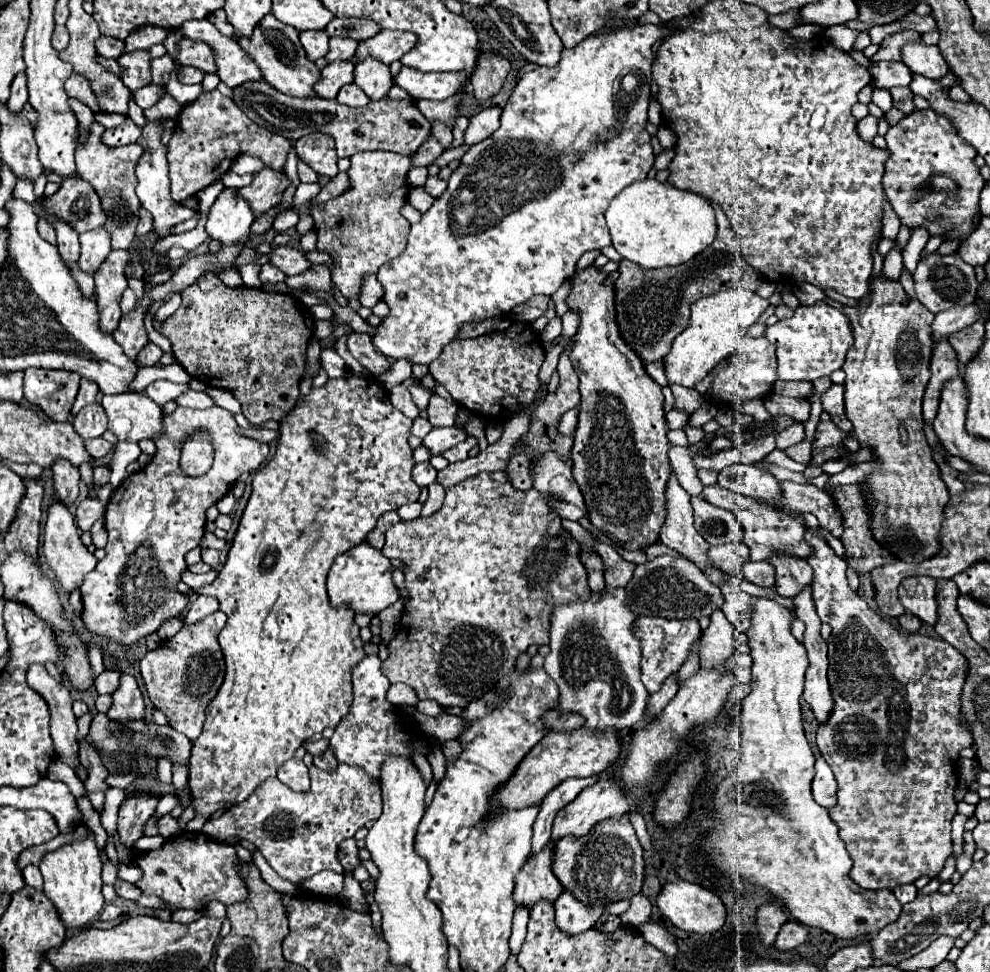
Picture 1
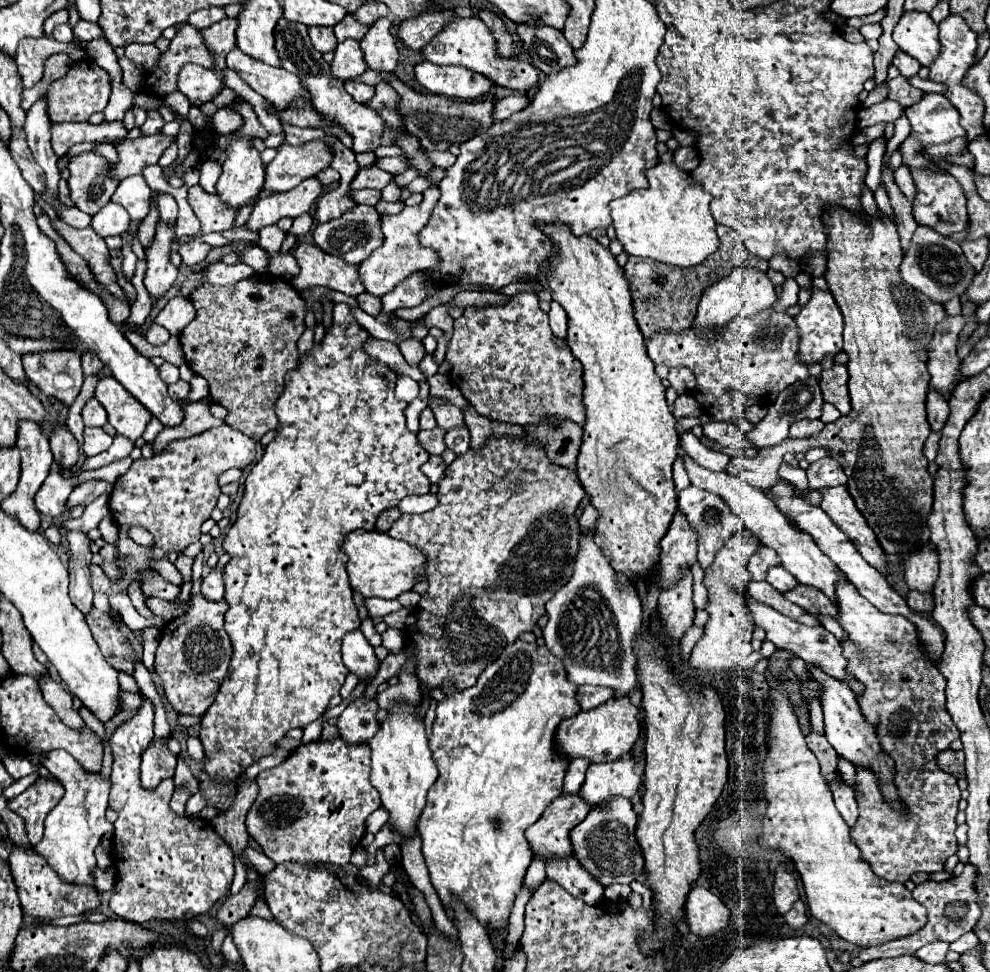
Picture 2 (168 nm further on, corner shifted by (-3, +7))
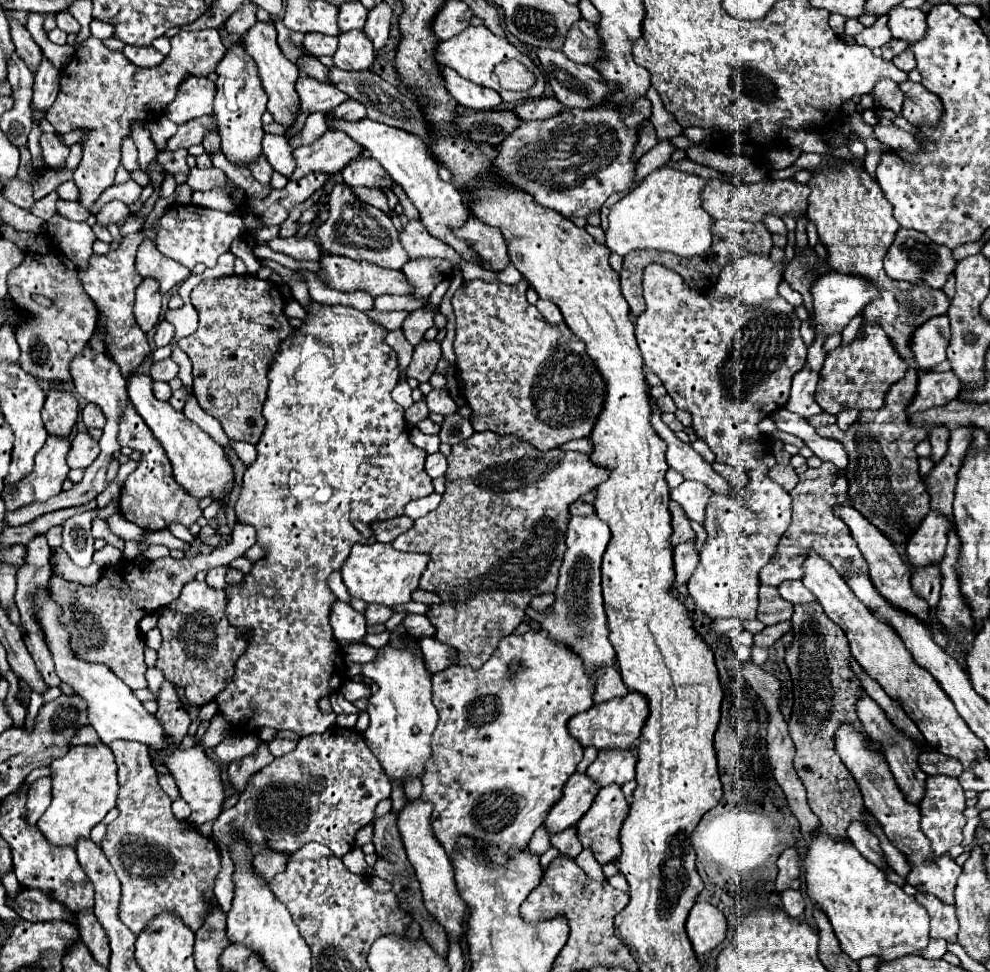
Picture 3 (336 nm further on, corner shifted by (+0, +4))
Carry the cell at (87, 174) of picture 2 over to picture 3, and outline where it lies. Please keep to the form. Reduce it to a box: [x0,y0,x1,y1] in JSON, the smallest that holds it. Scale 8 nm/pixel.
[46,29,226,209]

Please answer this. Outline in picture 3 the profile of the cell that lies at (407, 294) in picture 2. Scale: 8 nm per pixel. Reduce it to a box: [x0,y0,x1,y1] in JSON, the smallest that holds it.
[402,259,450,297]

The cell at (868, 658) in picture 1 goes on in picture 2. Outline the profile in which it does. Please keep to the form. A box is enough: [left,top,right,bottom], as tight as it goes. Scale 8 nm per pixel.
[835,572,961,882]

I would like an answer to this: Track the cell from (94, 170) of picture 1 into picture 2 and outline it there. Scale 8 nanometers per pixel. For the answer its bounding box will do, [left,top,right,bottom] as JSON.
[109,134,171,180]

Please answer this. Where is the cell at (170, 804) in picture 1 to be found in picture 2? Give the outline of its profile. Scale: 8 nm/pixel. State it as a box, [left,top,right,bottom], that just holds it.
[173,756,199,795]

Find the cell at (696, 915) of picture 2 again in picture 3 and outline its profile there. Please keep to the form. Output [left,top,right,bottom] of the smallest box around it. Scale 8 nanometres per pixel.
[686,901,726,955]

